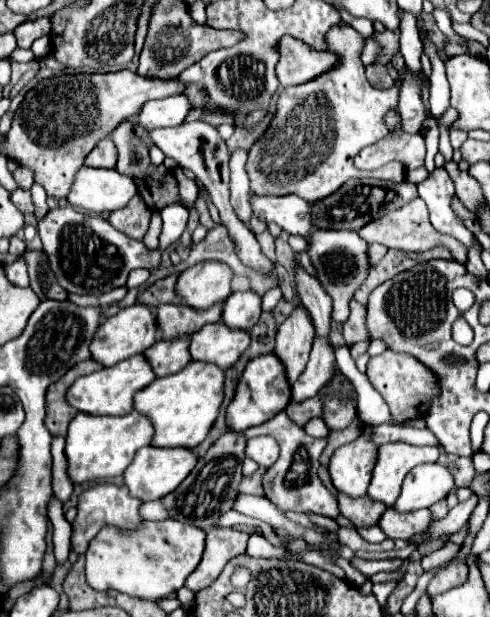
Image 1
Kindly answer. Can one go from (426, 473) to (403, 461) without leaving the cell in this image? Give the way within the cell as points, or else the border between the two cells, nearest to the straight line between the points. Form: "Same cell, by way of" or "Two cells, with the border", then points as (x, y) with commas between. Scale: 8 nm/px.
Two cells, with the border (391, 507), (399, 497), (401, 486), (403, 480), (405, 479), (405, 476), (408, 476), (408, 473), (413, 468), (416, 468), (421, 464), (437, 462)

